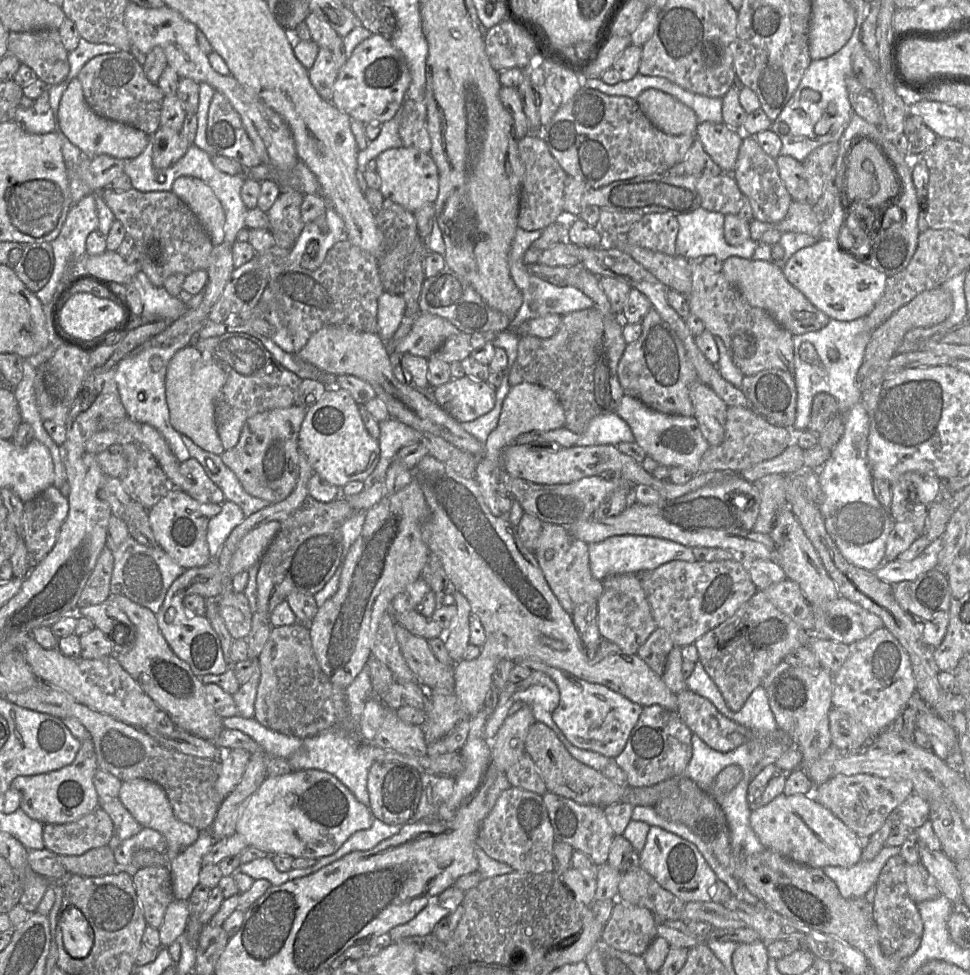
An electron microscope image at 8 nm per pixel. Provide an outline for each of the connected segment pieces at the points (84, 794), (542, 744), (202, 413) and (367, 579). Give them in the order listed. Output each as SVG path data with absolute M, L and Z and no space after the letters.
M92 739L81 742L73 762L61 769L44 774L18 776L10 785L21 793L20 808L33 820L42 824L71 823L99 807L99 796L93 783L98 769Z
M536 721L530 726L525 739L525 751L538 769L547 791L583 805L607 807L626 801L630 786L618 785L600 771L576 760L551 728L541 722Z
M188 345L174 354L169 361L165 378L171 425L180 435L186 435L197 446L216 455L225 451L217 431L215 406L226 381L225 371L211 359L204 359L194 345Z
M415 479L397 493L383 497L366 511L362 532L345 558L336 593L318 609L308 626L315 657L335 687L346 689L363 670L372 655L378 626L392 599L420 578L430 553L422 537L422 527L428 516L429 508L424 493Z

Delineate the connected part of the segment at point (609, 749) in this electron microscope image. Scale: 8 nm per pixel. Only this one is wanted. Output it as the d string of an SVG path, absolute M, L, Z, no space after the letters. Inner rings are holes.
M535 659L518 660L516 664L528 667L532 671L543 672L555 682L560 692L560 701L552 713L552 719L574 746L611 759L624 750L630 733L643 710L641 705L602 684L578 679Z

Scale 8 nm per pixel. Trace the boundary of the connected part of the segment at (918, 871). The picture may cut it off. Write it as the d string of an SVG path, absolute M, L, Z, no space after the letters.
M919 862L917 864L906 863L906 882L911 899L919 904L942 894L937 880Z

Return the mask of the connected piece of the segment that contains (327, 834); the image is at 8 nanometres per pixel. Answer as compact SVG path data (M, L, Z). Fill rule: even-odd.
M307 769L267 777L246 801L236 823L236 833L242 835L249 846L270 856L319 859L335 853L355 832L370 828L373 820L370 809L359 802L335 776L325 771Z

